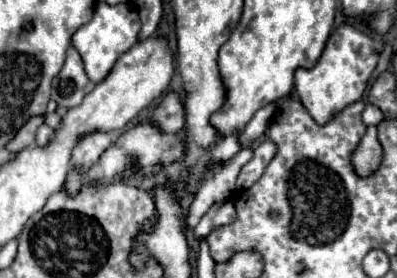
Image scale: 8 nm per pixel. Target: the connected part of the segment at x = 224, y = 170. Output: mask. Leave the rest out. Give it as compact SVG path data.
M247 147L247 149L239 151L229 163L225 163L217 173L213 173L199 187L199 193L197 193L195 201L191 203L189 213L187 213L187 219L185 219L187 229L193 229L213 203L223 203L235 191L237 175L239 175L241 167L251 161L251 157L253 157L253 149Z

